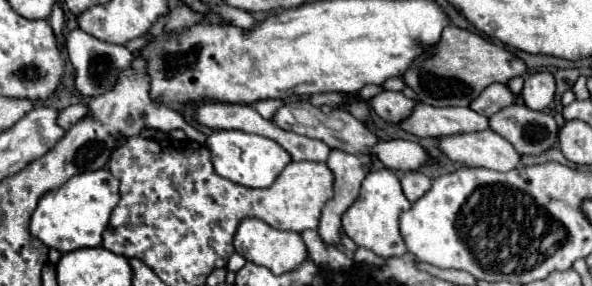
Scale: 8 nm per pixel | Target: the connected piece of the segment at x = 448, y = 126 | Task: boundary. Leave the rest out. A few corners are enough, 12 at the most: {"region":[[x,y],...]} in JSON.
{"region":[[417,103],[401,127],[417,137],[483,131],[489,121],[469,107]]}

